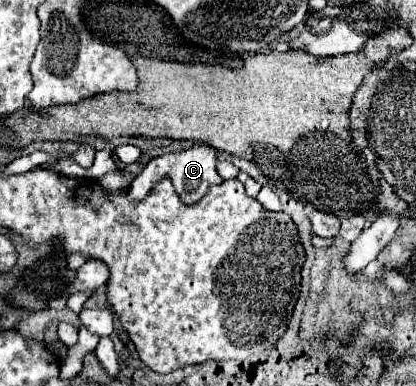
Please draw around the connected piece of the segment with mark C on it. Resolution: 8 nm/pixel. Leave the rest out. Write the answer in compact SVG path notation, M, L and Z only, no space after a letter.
M193 142L193 146L187 148L187 150L169 152L169 154L157 156L157 158L153 158L153 160L143 168L143 172L133 180L133 184L131 184L131 196L133 196L135 200L145 198L147 192L153 188L153 184L155 184L161 176L169 176L169 178L173 180L173 186L175 186L177 194L179 194L185 202L193 204L193 202L197 202L197 200L207 192L209 186L223 182L223 178L221 178L219 172L217 172L217 154L219 154L219 152L217 152L213 146L203 144L203 142Z

